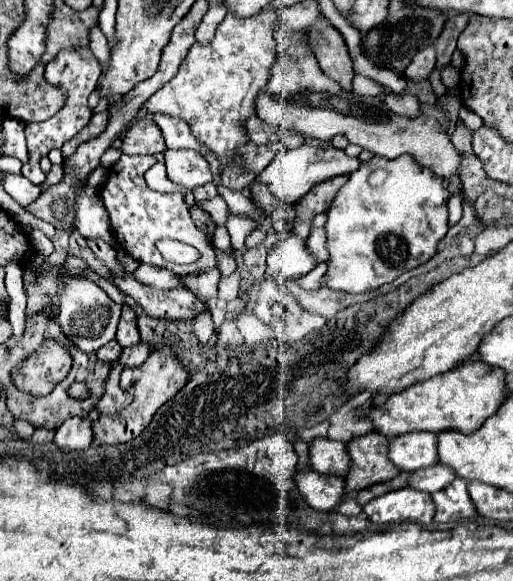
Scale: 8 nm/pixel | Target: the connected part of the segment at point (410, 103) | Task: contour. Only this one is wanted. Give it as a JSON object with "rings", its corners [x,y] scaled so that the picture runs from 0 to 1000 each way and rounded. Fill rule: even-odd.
{"rings":[[[752,162],[749,179],[756,182],[756,189],[788,203],[811,203],[819,196],[819,179],[803,162]]]}

